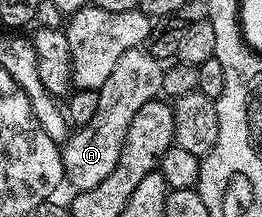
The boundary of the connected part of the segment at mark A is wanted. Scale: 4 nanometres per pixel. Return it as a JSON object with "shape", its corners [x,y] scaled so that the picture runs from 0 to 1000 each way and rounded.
{"shape":[[[550,217],[481,235],[466,272],[450,272],[450,309],[420,341],[420,364],[374,415],[374,512],[359,512],[359,548],[344,567],[302,581],[240,654],[244,829],[279,876],[302,880],[374,862],[420,788],[435,788],[450,751],[450,714],[466,714],[466,659],[481,659],[481,604],[496,604],[496,567],[527,507],[557,475],[599,461],[615,442],[618,346],[630,304],[595,281]]]}

